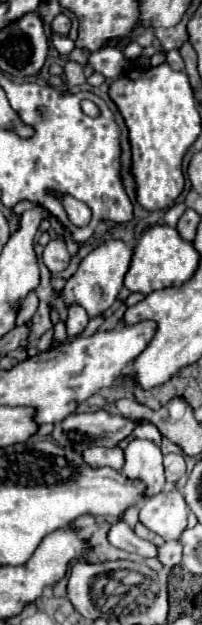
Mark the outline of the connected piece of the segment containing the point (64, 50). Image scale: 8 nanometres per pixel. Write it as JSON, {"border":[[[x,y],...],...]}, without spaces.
{"border":[[[52,32],[52,43],[63,56],[68,55],[75,48],[74,41],[72,41],[68,36],[60,36],[55,32]]]}

